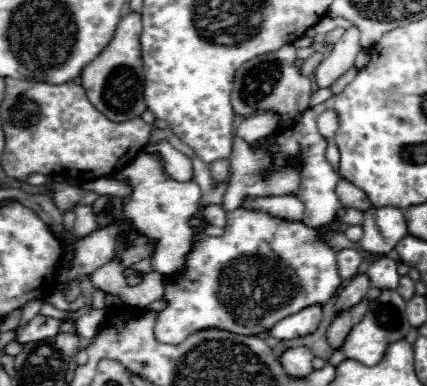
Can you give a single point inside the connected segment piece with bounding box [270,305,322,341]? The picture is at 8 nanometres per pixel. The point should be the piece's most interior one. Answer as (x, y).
(307, 321)

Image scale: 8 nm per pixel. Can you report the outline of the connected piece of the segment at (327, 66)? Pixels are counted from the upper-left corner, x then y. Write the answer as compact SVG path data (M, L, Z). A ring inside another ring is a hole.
M350 27L338 43L332 45L330 53L324 57L324 61L316 69L316 85L318 87L332 87L332 83L344 75L350 67L354 67L356 55L362 51L358 29Z

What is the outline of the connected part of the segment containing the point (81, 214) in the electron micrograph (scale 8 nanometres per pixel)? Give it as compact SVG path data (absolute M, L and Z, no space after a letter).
M76 205L74 213L76 213L74 235L88 235L88 231L94 231L98 227L94 211L90 205Z

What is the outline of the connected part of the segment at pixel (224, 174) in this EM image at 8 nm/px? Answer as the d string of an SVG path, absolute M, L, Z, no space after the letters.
M226 159L214 161L214 163L210 165L210 175L212 175L214 185L220 185L220 183L228 181L228 173L230 173L230 165L228 165Z

